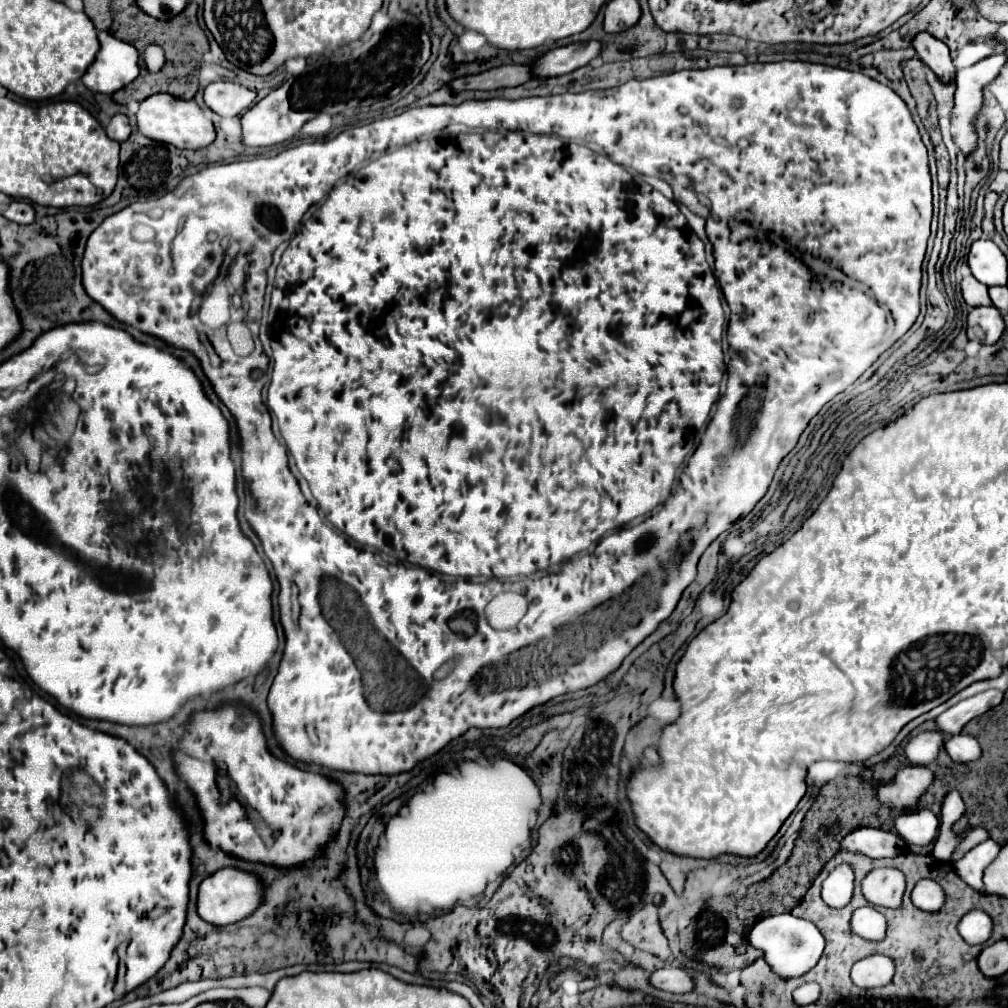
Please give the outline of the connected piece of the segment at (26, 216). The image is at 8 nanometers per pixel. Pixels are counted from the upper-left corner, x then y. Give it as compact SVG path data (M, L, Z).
M14 200L8 210L4 212L4 218L16 222L16 224L32 224L34 222L34 208L28 202Z

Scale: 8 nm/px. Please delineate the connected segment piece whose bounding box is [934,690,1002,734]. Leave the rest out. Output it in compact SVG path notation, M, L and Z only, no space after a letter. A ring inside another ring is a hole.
M982 692L982 694L976 694L972 698L966 698L958 704L954 704L952 708L944 710L934 722L938 726L938 730L942 732L948 732L948 734L958 734L960 728L970 722L972 718L988 712L990 708L998 706L1002 702L1002 692Z

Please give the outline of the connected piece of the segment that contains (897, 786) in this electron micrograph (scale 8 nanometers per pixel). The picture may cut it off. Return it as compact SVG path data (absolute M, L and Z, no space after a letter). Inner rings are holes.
M902 766L890 782L878 786L876 798L890 810L912 812L932 786L932 780L934 772L928 766Z

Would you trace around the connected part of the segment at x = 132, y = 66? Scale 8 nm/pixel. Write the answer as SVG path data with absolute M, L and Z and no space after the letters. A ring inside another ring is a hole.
M100 32L98 38L100 52L82 76L82 82L90 92L114 94L138 76L138 50L114 38L110 32Z

